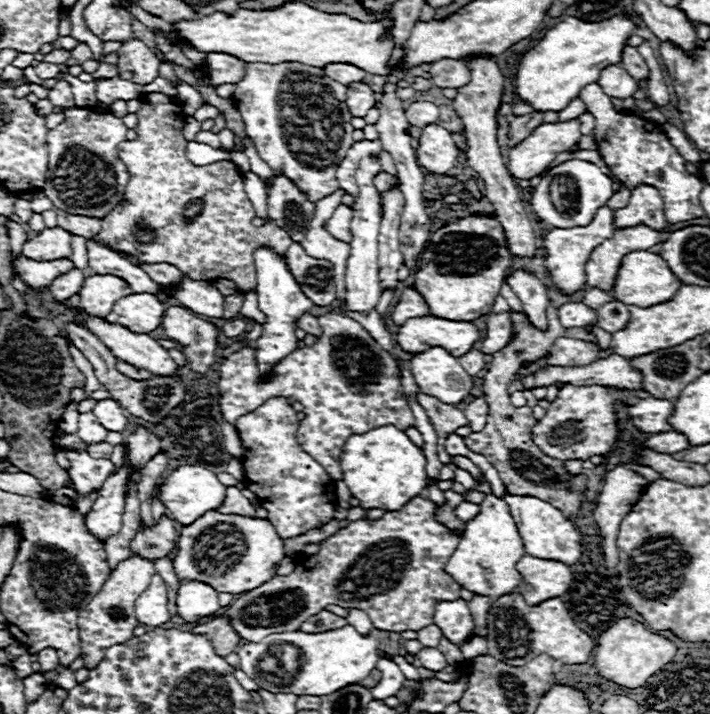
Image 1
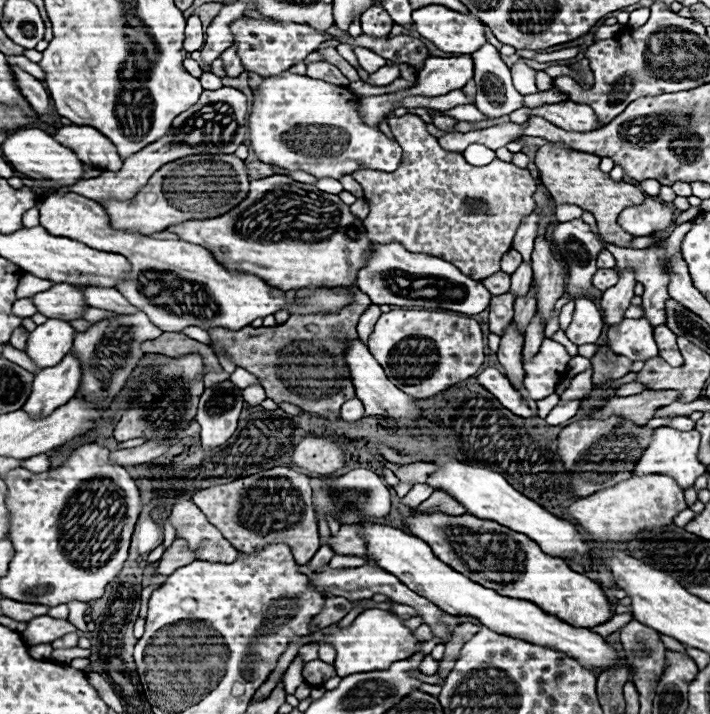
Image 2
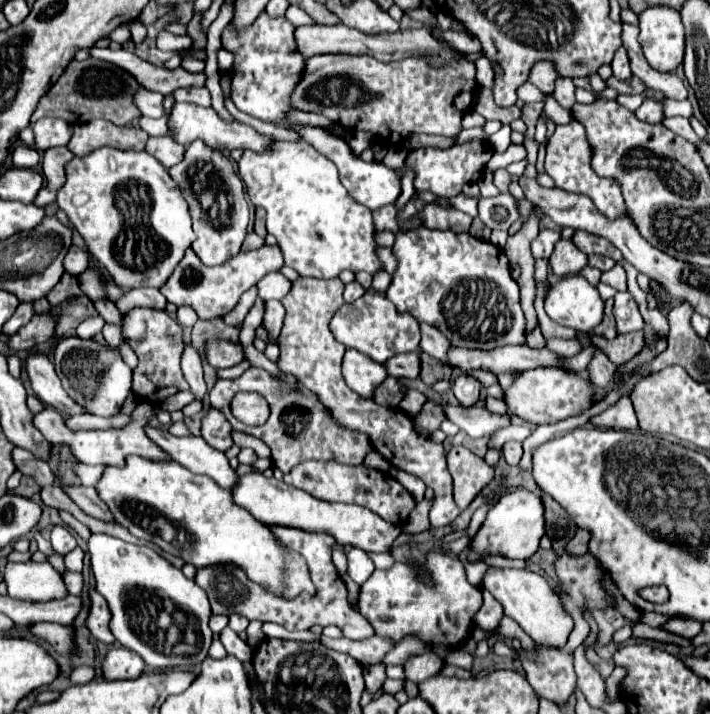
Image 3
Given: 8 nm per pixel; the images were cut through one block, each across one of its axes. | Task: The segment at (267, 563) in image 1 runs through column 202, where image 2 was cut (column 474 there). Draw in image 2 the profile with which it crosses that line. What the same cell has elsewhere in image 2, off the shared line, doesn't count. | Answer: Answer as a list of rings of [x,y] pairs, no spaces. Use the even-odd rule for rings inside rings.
[[[412,508],[412,514],[404,518],[404,526],[410,534],[424,540],[442,562],[452,566],[452,570],[506,598],[534,602],[546,614],[570,622],[572,626],[594,628],[610,620],[608,598],[594,580],[570,570],[566,560],[542,554],[536,542],[494,520],[482,520],[468,512],[450,516]]]

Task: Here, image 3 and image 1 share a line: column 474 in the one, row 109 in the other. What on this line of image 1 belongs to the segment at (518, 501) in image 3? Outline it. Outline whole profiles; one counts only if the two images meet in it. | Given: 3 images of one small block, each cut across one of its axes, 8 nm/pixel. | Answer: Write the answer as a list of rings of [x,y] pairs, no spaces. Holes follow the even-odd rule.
[[[568,16],[564,22],[550,28],[546,36],[522,56],[516,70],[518,98],[532,104],[538,112],[560,112],[578,96],[582,86],[596,82],[606,66],[620,64],[622,48],[634,28],[628,16],[614,16],[606,22],[582,22]]]

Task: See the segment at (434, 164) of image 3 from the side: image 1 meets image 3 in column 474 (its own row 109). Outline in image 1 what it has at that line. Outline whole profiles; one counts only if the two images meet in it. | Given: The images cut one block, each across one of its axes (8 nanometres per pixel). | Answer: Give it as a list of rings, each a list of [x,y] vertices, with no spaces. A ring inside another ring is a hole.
[[[160,92],[146,94],[142,98],[142,108],[136,114],[138,114],[138,126],[134,130],[138,138],[122,142],[118,146],[118,156],[130,172],[130,182],[126,186],[126,194],[120,206],[112,210],[106,218],[102,218],[102,230],[98,234],[100,240],[114,250],[136,256],[140,262],[172,264],[194,280],[226,278],[232,280],[242,292],[254,290],[256,288],[256,274],[252,260],[254,250],[258,246],[274,246],[274,250],[282,250],[282,254],[286,254],[292,242],[286,230],[282,230],[270,220],[264,226],[252,224],[256,212],[244,192],[244,178],[236,164],[224,160],[224,162],[214,162],[210,166],[194,166],[186,158],[188,142],[182,136],[184,114],[180,104],[174,102],[174,98],[164,96]]]

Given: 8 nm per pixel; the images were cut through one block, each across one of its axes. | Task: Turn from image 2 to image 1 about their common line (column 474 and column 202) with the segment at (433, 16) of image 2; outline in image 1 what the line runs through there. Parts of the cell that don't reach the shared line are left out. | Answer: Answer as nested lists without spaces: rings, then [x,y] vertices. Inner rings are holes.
[[[302,2],[284,4],[276,10],[244,10],[240,8],[234,16],[214,12],[200,20],[180,20],[174,24],[180,38],[186,38],[196,50],[202,52],[226,52],[234,54],[246,62],[300,62],[306,66],[324,68],[332,62],[354,64],[368,74],[388,76],[388,60],[394,50],[392,40],[392,18],[378,22],[360,22],[346,14],[326,14],[316,8],[310,8]],[[390,28],[390,30],[388,30]],[[388,30],[388,32],[386,32]],[[386,32],[384,38],[380,38]]]

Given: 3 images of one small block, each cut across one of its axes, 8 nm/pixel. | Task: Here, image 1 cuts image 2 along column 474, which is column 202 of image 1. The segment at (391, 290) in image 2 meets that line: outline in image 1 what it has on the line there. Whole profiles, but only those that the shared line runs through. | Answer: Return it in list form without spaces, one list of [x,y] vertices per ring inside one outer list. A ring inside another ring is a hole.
[[[184,276],[182,284],[172,290],[172,292],[164,292],[172,298],[176,298],[184,308],[202,314],[202,316],[210,316],[210,318],[222,318],[222,306],[224,306],[224,298],[222,294],[216,290],[214,282],[202,282],[202,280],[190,280]]]

